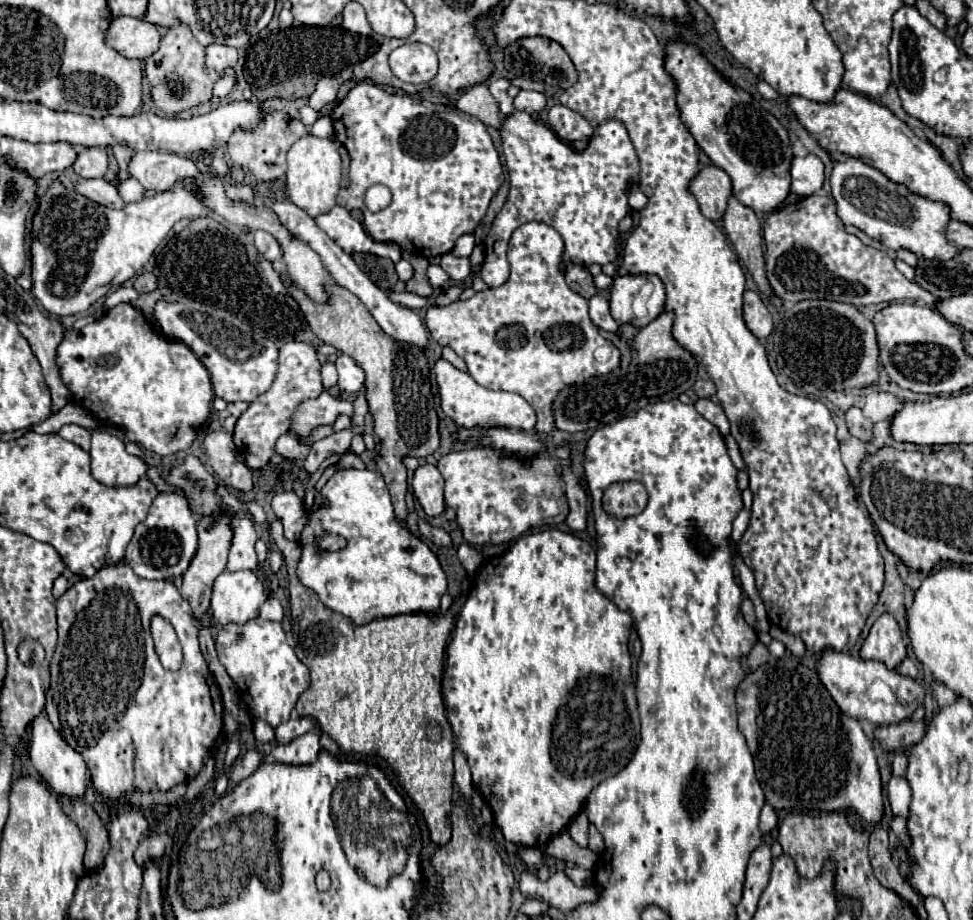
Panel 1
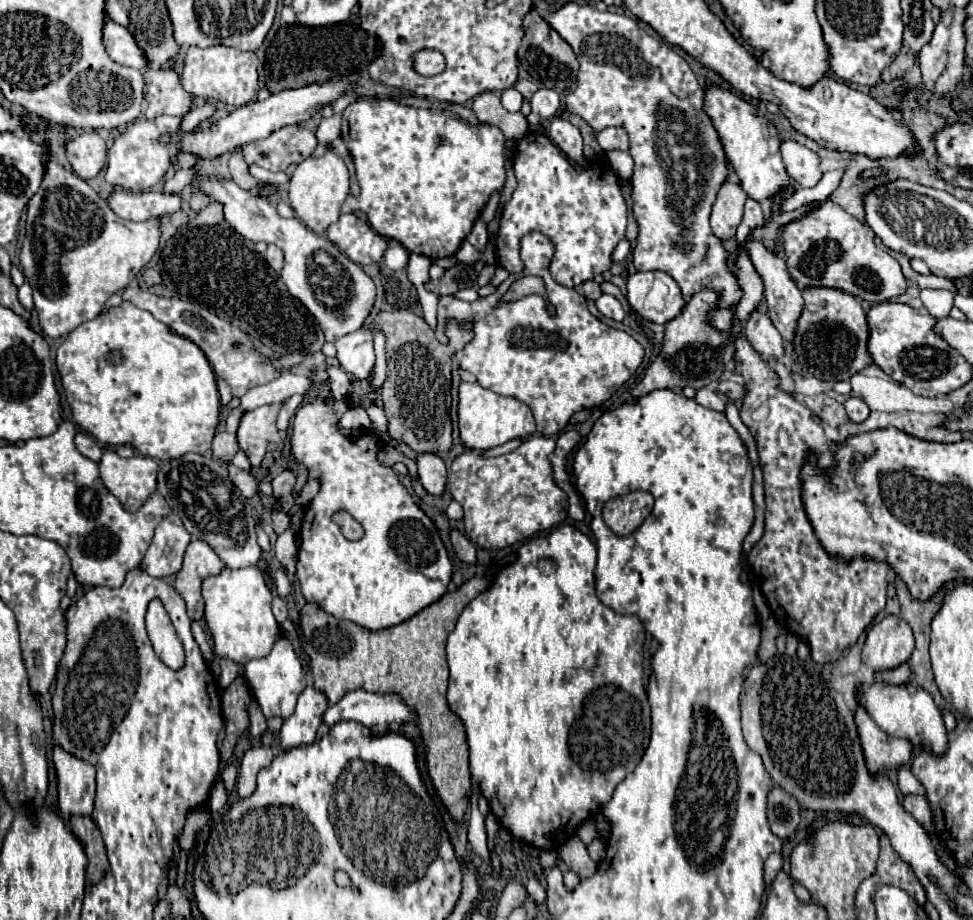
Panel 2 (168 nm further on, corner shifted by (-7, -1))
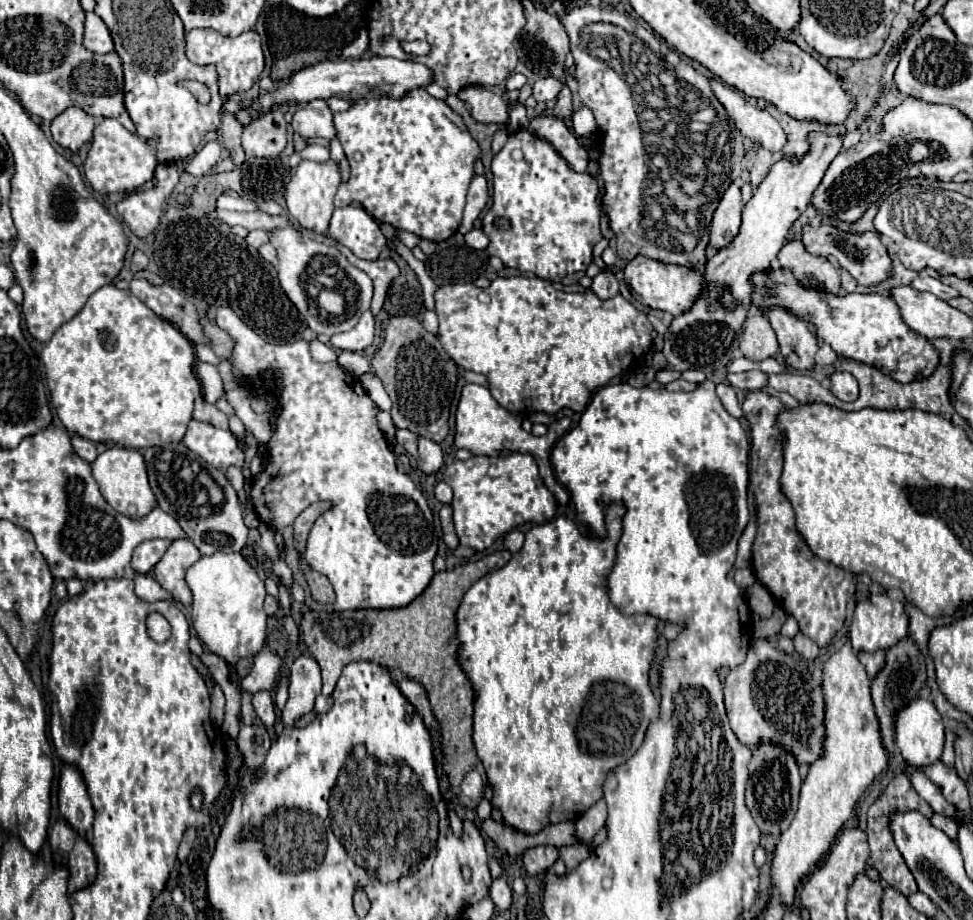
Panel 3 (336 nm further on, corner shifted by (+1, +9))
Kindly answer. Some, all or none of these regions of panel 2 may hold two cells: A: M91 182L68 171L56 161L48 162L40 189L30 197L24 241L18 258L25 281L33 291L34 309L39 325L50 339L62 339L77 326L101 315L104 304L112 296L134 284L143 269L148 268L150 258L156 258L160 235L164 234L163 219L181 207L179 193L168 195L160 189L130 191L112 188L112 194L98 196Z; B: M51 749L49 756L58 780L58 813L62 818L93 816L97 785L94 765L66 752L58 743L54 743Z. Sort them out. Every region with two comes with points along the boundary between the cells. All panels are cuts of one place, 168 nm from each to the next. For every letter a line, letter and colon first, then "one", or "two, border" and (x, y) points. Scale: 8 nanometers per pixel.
A: two, border (105, 197), (107, 205), (122, 218), (134, 221), (153, 217), (163, 218)
B: one

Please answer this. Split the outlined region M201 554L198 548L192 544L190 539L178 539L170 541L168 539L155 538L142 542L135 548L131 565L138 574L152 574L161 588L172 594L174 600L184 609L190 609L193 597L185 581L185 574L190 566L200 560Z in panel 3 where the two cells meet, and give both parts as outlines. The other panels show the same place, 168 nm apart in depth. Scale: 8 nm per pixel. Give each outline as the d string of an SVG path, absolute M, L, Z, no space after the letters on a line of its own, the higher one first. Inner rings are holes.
M162 538L142 542L135 548L132 554L132 569L138 574L152 574L154 566L162 558L163 554L166 553L166 549L170 547L170 544L172 544L172 541Z
M190 539L174 540L152 571L153 578L161 588L172 594L174 600L184 609L190 609L193 601L185 574L200 558L198 548Z

